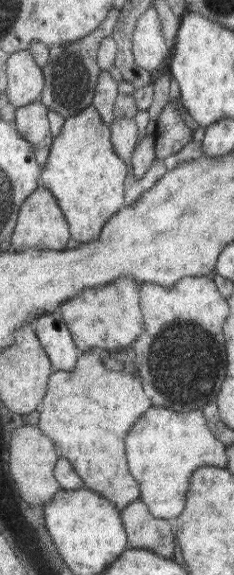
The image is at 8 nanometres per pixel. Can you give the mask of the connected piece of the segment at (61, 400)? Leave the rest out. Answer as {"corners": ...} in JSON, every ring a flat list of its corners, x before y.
{"corners":[[127,346,119,350,93,348,82,355,77,369,73,371,57,370,52,377,51,391,43,405,45,409,41,413,43,431,49,437,53,437,61,449,63,449,63,441,65,441,65,457,75,459,75,467,87,481,88,487,111,498,123,510,143,497,141,482,133,473,129,455,127,455,127,437,129,437,131,429,135,427,135,423,149,409,156,406,145,391,143,377,137,371,133,371,135,361,131,357,137,357,137,350,134,346]]}

